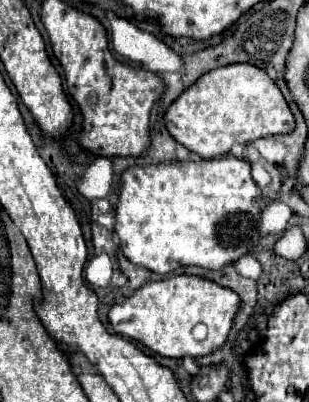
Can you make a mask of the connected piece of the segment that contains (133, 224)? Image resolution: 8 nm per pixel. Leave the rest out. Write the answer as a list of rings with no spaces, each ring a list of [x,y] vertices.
[[[233,155],[207,161],[157,163],[147,167],[129,167],[121,175],[119,201],[115,205],[115,233],[121,239],[125,257],[155,273],[171,273],[181,265],[201,265],[207,269],[223,269],[239,257],[249,255],[259,237],[261,193],[251,177],[251,163]]]

